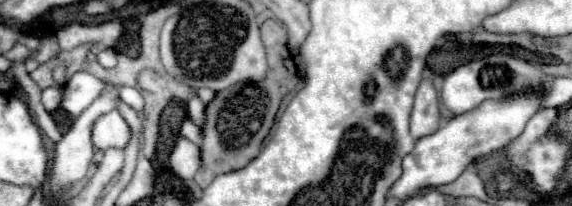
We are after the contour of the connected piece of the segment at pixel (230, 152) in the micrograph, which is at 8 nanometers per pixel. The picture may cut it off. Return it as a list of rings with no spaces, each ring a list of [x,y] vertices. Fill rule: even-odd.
[[[267,19],[261,25],[263,43],[269,59],[269,73],[259,83],[235,85],[225,91],[219,91],[213,101],[205,109],[205,125],[203,125],[203,145],[201,145],[201,169],[197,171],[197,185],[207,187],[213,177],[229,171],[243,169],[251,159],[255,159],[261,151],[261,143],[273,127],[275,113],[281,105],[281,99],[295,89],[299,83],[297,65],[287,49],[287,31],[275,19]]]

